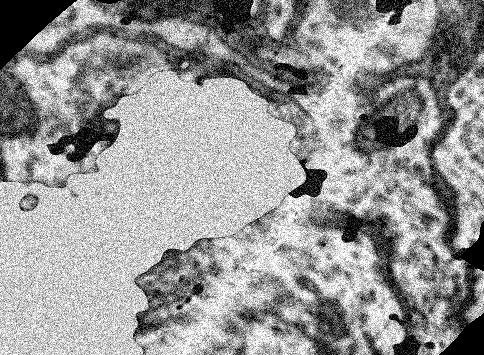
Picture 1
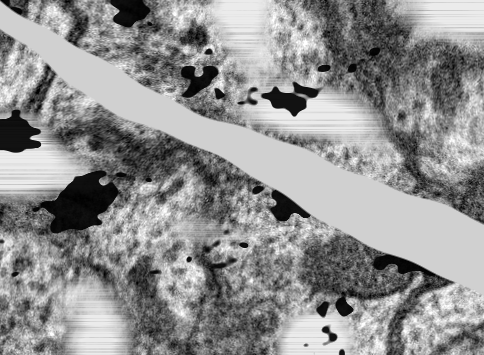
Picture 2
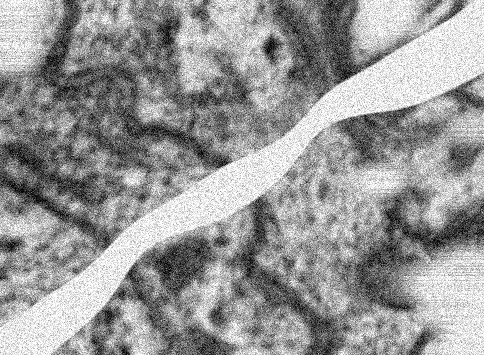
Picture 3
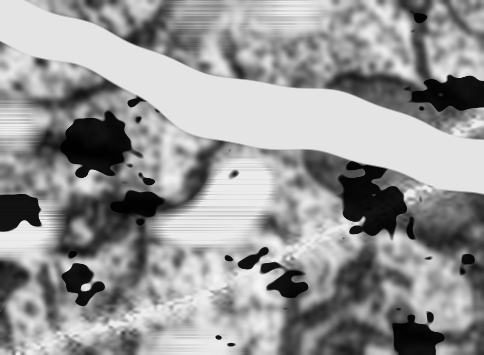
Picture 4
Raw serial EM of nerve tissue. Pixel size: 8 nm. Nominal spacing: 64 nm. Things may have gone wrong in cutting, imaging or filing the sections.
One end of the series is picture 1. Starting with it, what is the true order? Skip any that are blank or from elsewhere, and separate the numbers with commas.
1, 3, 2, 4

